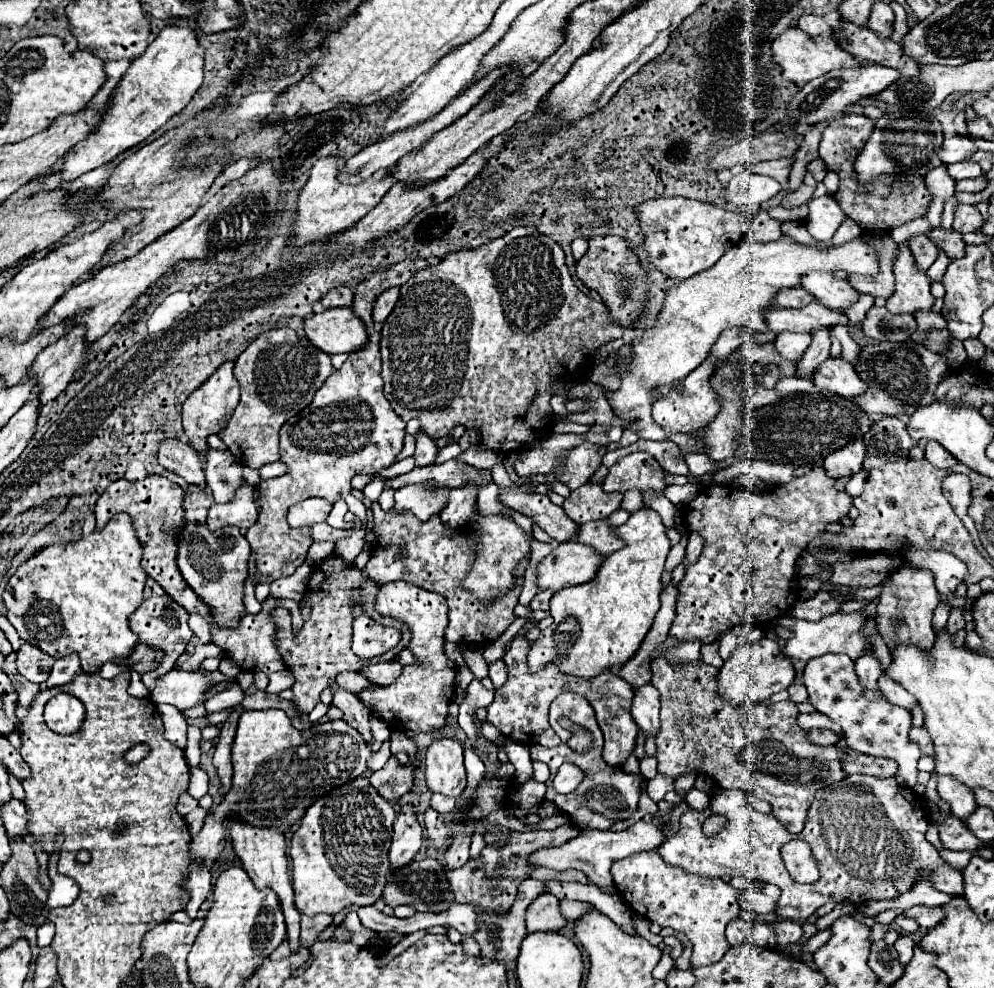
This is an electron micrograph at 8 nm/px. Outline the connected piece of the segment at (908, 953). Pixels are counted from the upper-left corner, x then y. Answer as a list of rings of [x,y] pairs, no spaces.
[[[900,935],[900,937],[896,939],[894,949],[896,949],[898,955],[900,955],[900,965],[902,965],[902,967],[906,967],[906,965],[910,963],[910,959],[912,959],[912,947],[914,947],[914,941],[912,941],[908,935]]]

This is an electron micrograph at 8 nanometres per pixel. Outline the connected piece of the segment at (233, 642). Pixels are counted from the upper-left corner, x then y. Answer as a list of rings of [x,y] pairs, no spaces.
[[[268,597],[268,599],[262,603],[262,611],[260,611],[258,615],[246,613],[246,615],[240,619],[240,627],[236,627],[236,629],[220,629],[220,627],[210,625],[210,627],[212,627],[214,643],[216,643],[218,647],[222,647],[222,649],[238,663],[238,667],[244,669],[244,671],[262,671],[262,673],[266,673],[266,675],[276,673],[276,671],[282,671],[282,669],[284,669],[284,663],[276,663],[276,665],[264,665],[264,663],[260,665],[260,663],[258,663],[258,657],[266,657],[266,655],[262,655],[262,633],[272,635],[272,637],[276,635],[276,627],[270,625],[270,613],[272,613],[274,609],[278,609],[278,607],[284,607],[284,609],[288,609],[288,611],[292,613],[292,623],[304,623],[302,617],[300,617],[298,603],[296,603],[296,601],[290,601],[290,599],[274,601],[272,597]]]

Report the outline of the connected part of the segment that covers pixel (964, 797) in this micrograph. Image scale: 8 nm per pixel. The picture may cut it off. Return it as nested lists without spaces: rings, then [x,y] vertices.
[[[938,775],[938,793],[950,805],[952,815],[960,817],[962,821],[966,821],[970,813],[974,813],[974,807],[978,807],[974,793],[954,777]]]

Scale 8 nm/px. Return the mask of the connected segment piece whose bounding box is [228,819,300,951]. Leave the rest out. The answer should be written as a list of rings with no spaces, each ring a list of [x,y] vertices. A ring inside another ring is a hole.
[[[230,819],[228,823],[230,829],[230,837],[234,843],[234,851],[240,857],[246,873],[250,875],[250,879],[254,881],[256,889],[272,889],[278,895],[282,913],[284,913],[284,921],[288,927],[288,941],[290,941],[290,949],[298,951],[298,937],[300,937],[300,913],[294,907],[294,891],[292,891],[292,881],[288,875],[288,859],[286,859],[286,841],[284,835],[278,833],[276,829],[260,829],[260,827],[252,827],[246,825],[238,819]]]

